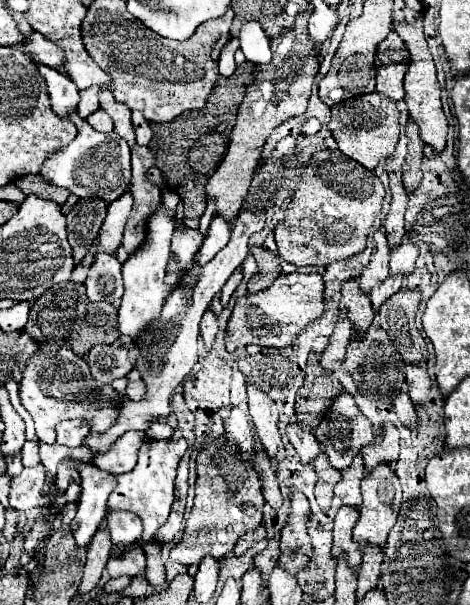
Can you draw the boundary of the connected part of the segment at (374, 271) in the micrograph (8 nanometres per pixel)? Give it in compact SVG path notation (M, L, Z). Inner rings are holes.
M379 227L375 231L375 247L373 247L371 261L359 275L361 291L369 293L373 285L377 285L379 281L383 281L387 277L389 277L389 243L385 237L385 229Z

